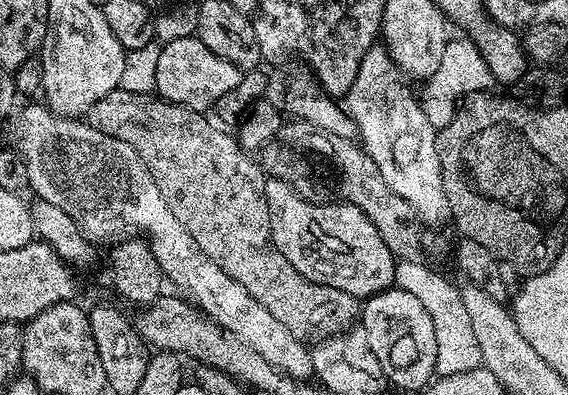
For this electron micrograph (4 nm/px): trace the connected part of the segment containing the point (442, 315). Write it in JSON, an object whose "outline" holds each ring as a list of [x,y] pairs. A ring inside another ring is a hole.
{"outline":[[[398,261],[394,267],[394,279],[397,288],[408,291],[424,303],[424,311],[432,319],[432,327],[436,331],[436,367],[438,377],[460,375],[464,371],[472,371],[482,365],[480,347],[476,343],[476,335],[472,332],[472,322],[468,319],[468,311],[464,311],[464,303],[459,286],[445,281],[438,273],[433,273],[426,263],[416,261]]]}

